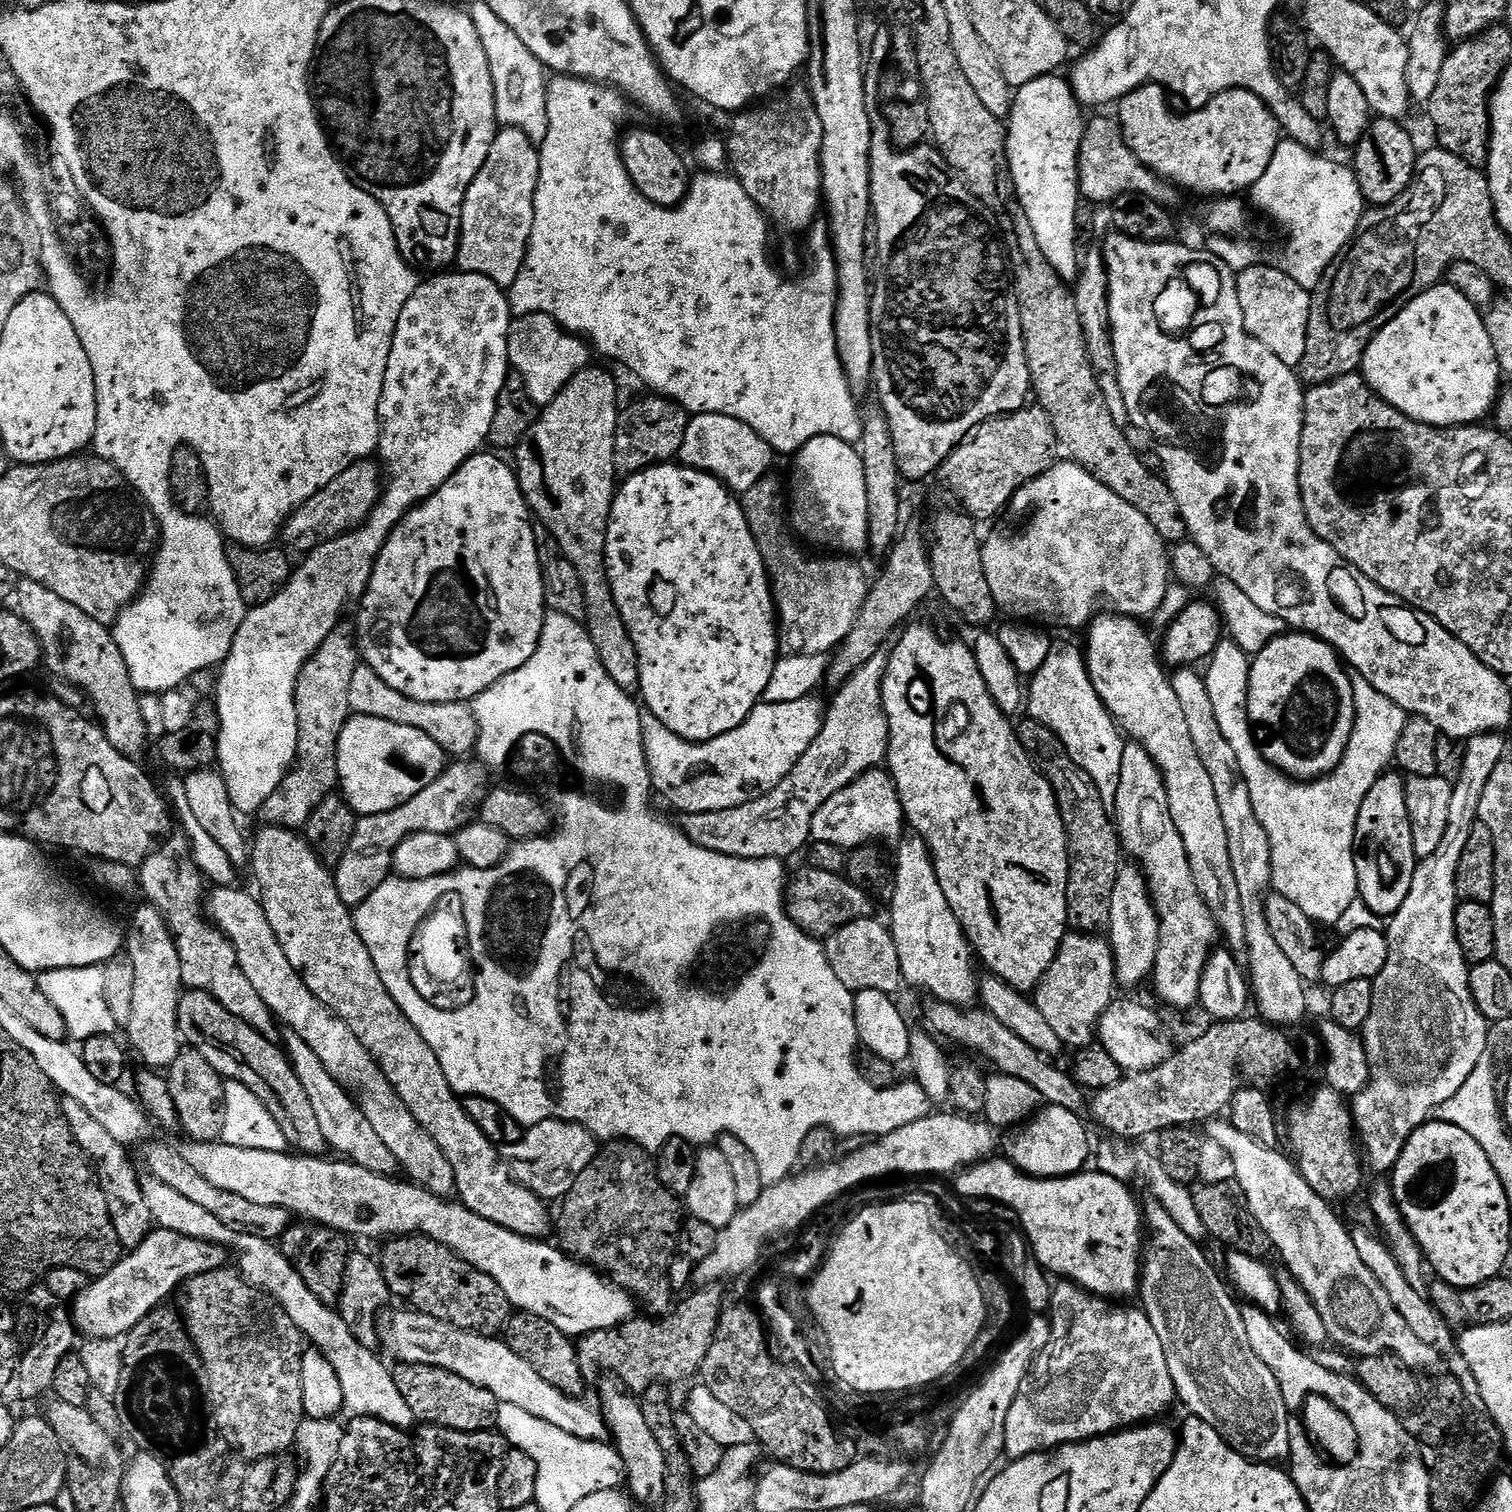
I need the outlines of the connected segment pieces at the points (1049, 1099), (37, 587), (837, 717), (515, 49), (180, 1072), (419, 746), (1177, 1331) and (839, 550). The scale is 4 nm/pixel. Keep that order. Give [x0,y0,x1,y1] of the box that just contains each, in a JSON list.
[[928,1002,1085,1114],[15,579,150,757],[678,655,888,861],[470,2,550,142],[167,1047,226,1142],[338,715,446,817],[1138,1199,1293,1462],[790,436,867,554]]

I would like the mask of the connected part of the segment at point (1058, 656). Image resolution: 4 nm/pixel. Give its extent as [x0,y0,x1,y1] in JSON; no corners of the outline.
[1026,642,1126,810]

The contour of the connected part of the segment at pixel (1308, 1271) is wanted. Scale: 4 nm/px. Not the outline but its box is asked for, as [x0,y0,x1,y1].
[1207,1118,1442,1373]

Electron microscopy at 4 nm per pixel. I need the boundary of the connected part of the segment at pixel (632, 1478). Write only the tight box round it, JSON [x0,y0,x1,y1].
[600,1378,668,1505]

